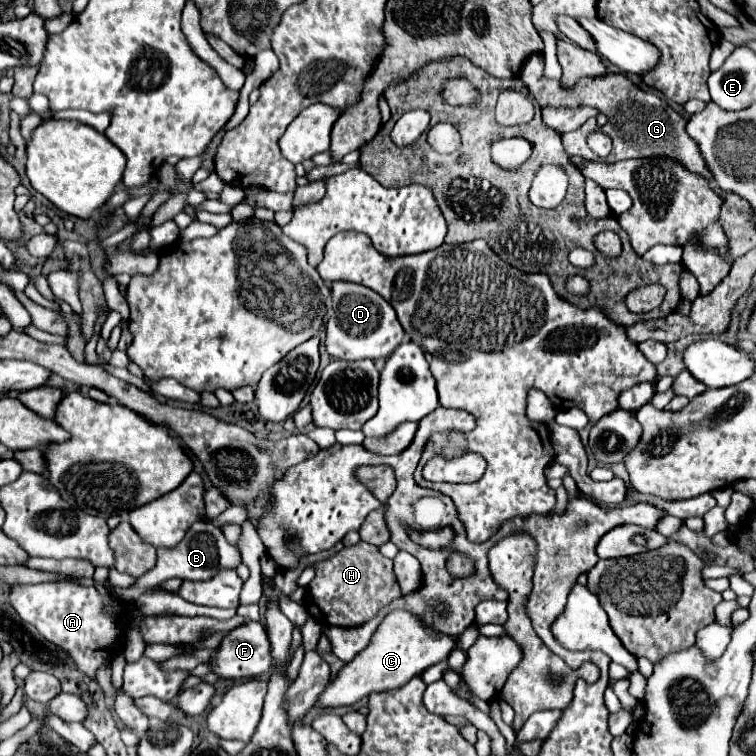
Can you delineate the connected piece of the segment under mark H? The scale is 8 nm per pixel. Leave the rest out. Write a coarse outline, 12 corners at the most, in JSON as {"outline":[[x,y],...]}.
{"outline":[[376,546],[314,562],[306,610],[358,626],[402,590]]}

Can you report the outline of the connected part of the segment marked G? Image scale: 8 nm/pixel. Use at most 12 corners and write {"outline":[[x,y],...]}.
{"outline":[[532,54],[520,80],[540,106],[608,118],[608,162],[668,156],[712,182],[682,116],[624,74],[572,88]]}

